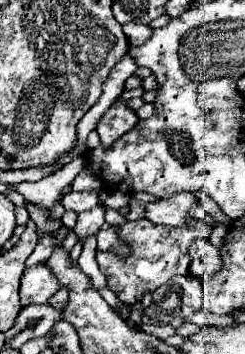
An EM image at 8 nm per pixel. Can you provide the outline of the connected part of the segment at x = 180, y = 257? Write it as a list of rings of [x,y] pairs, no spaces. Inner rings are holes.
[[[146,219],[126,221],[120,227],[120,237],[132,245],[132,255],[126,259],[118,259],[114,253],[98,251],[96,261],[102,273],[108,277],[108,287],[126,303],[132,305],[142,299],[144,293],[158,289],[170,277],[188,275],[188,247],[196,239],[206,239],[212,233],[212,225],[204,221],[196,221],[192,227],[166,227],[166,225],[150,225]]]

